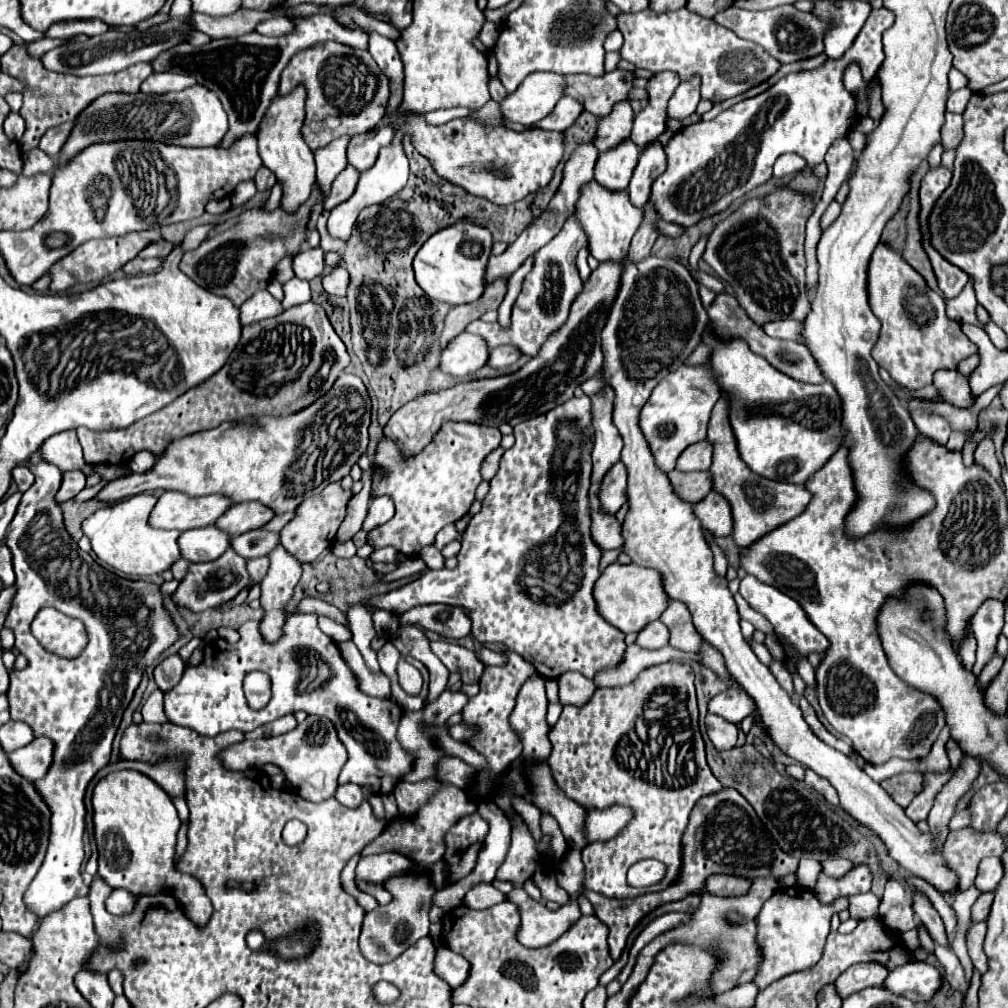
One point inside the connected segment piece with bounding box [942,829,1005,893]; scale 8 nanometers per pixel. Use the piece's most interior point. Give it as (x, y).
(964, 849)

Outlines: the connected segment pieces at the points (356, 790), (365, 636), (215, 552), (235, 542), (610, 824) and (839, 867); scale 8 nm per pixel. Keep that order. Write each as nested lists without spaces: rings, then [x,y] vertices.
[[[340,785],[334,793],[334,799],[344,807],[358,807],[362,803],[362,791],[358,785]]]
[[[352,605],[348,609],[348,619],[352,623],[352,641],[356,643],[356,647],[360,649],[368,669],[374,669],[374,673],[378,673],[378,659],[376,659],[376,653],[370,649],[370,641],[376,637],[376,629],[374,629],[374,623],[372,623],[372,615],[360,607],[360,605]]]
[[[216,525],[186,531],[178,539],[180,545],[180,557],[190,563],[202,563],[202,561],[214,561],[230,547],[228,533],[220,531]]]
[[[254,529],[254,531],[248,531],[248,533],[232,537],[232,549],[244,559],[264,557],[278,543],[280,543],[278,533],[268,533],[268,531],[262,531],[262,529]]]
[[[610,807],[606,811],[588,811],[586,833],[588,841],[606,841],[618,835],[620,829],[626,827],[632,813],[626,807]]]
[[[826,859],[826,861],[822,861],[822,867],[824,867],[824,873],[828,877],[840,879],[854,867],[854,863],[848,859]]]

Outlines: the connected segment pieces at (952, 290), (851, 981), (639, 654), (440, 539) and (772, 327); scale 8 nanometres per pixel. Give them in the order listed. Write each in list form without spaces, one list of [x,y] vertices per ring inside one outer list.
[[[930,237],[924,239],[924,249],[926,249],[926,253],[928,253],[928,257],[930,257],[930,263],[932,263],[932,267],[934,267],[934,273],[936,273],[936,277],[938,277],[938,287],[940,287],[940,291],[944,293],[946,299],[956,297],[956,295],[962,291],[962,287],[966,285],[968,275],[962,273],[962,269],[958,269],[956,265],[948,265],[948,261],[946,261],[944,257],[940,257],[940,253],[932,247]]]
[[[876,961],[872,963],[858,963],[852,965],[850,969],[846,969],[838,979],[836,979],[836,991],[838,995],[844,999],[860,989],[866,987],[878,987],[882,985],[882,981],[886,979],[888,969],[884,965],[878,965]]]
[[[628,645],[626,649],[626,657],[624,661],[614,667],[614,669],[608,669],[604,673],[598,673],[594,683],[596,687],[620,687],[620,685],[630,685],[630,681],[634,681],[634,677],[638,677],[638,673],[642,673],[642,669],[648,669],[652,665],[658,665],[658,663],[664,663],[668,659],[696,659],[694,655],[688,655],[688,653],[682,653],[678,649],[672,649],[670,645],[668,647],[662,647],[662,649],[642,649],[638,645]]]
[[[450,523],[448,527],[444,527],[444,529],[438,533],[438,537],[436,537],[436,543],[434,543],[434,545],[436,545],[438,549],[442,549],[446,543],[450,543],[450,541],[452,541],[452,539],[456,539],[456,537],[458,537],[458,531],[456,531],[456,527]]]
[[[772,321],[772,323],[766,323],[764,325],[764,331],[770,335],[770,337],[778,337],[778,339],[796,339],[800,341],[800,327],[802,323],[800,321]]]

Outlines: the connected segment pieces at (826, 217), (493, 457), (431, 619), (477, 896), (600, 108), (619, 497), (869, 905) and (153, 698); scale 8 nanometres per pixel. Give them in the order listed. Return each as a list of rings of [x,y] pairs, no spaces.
[[[832,201],[832,203],[828,205],[828,209],[824,211],[824,215],[822,215],[822,221],[820,221],[822,229],[826,229],[838,215],[840,215],[840,203],[838,203],[838,201]]]
[[[498,447],[498,449],[494,449],[494,451],[486,457],[486,461],[482,461],[482,477],[484,477],[486,481],[490,481],[490,479],[496,475],[496,471],[498,471],[498,461],[500,461],[502,453],[504,453],[504,449]]]
[[[418,605],[400,615],[400,627],[416,623],[444,637],[460,639],[470,633],[470,617],[466,617],[464,609],[454,609],[450,605]]]
[[[478,883],[464,897],[464,905],[470,909],[488,909],[502,901],[506,901],[506,895],[498,891],[492,883]]]
[[[616,69],[604,73],[602,77],[590,77],[584,73],[564,75],[566,77],[566,95],[574,97],[596,117],[610,113],[612,105],[626,99],[632,89],[632,73]]]
[[[622,463],[612,465],[606,477],[602,477],[598,499],[606,515],[616,515],[618,509],[626,503],[626,469]]]
[[[867,892],[854,896],[848,896],[850,917],[861,921],[879,916],[880,900],[872,893]]]
[[[156,689],[150,693],[142,705],[142,717],[146,723],[166,723],[166,713],[162,709],[162,691]]]

